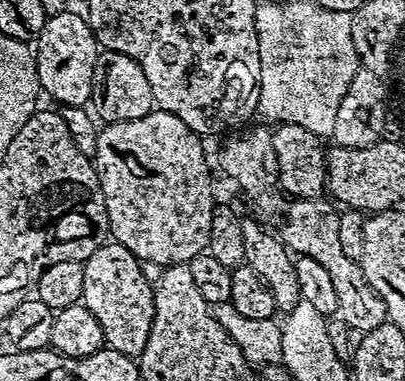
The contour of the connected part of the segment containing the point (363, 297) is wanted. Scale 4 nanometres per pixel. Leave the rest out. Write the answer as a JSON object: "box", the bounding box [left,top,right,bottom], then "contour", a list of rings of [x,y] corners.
{"box":[279,197,389,334],"contour":[[[328,197],[299,198],[290,201],[283,214],[283,220],[285,223],[279,230],[279,237],[285,243],[286,249],[294,255],[323,264],[323,268],[331,275],[335,293],[339,295],[337,314],[350,331],[365,334],[387,321],[389,316],[387,304],[383,304],[375,288],[371,288],[360,261],[351,259],[342,251],[342,244],[339,241],[340,213],[338,207]]]}

